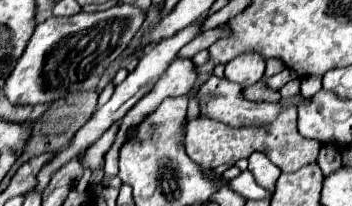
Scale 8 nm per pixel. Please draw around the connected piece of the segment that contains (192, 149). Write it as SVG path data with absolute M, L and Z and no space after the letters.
M282 106L272 124L250 128L224 126L220 122L204 118L204 114L198 114L194 120L188 122L185 146L188 156L204 168L218 168L222 164L232 164L240 158L248 158L252 152L264 152L276 166L280 166L282 172L296 172L302 166L316 162L320 150L320 142L300 136L296 128L296 108L292 106Z

